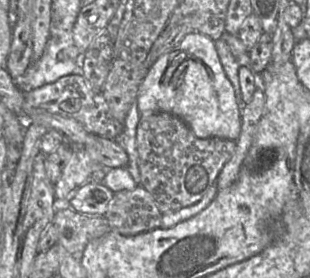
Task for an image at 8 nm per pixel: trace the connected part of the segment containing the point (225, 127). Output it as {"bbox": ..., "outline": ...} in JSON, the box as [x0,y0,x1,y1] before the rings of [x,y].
{"bbox":[135,32,240,141],"outline":[[[191,32],[174,49],[161,55],[140,85],[135,101],[141,115],[171,113],[182,119],[198,138],[237,141],[240,136],[240,107],[233,85],[220,62],[214,41],[204,34]]]}

